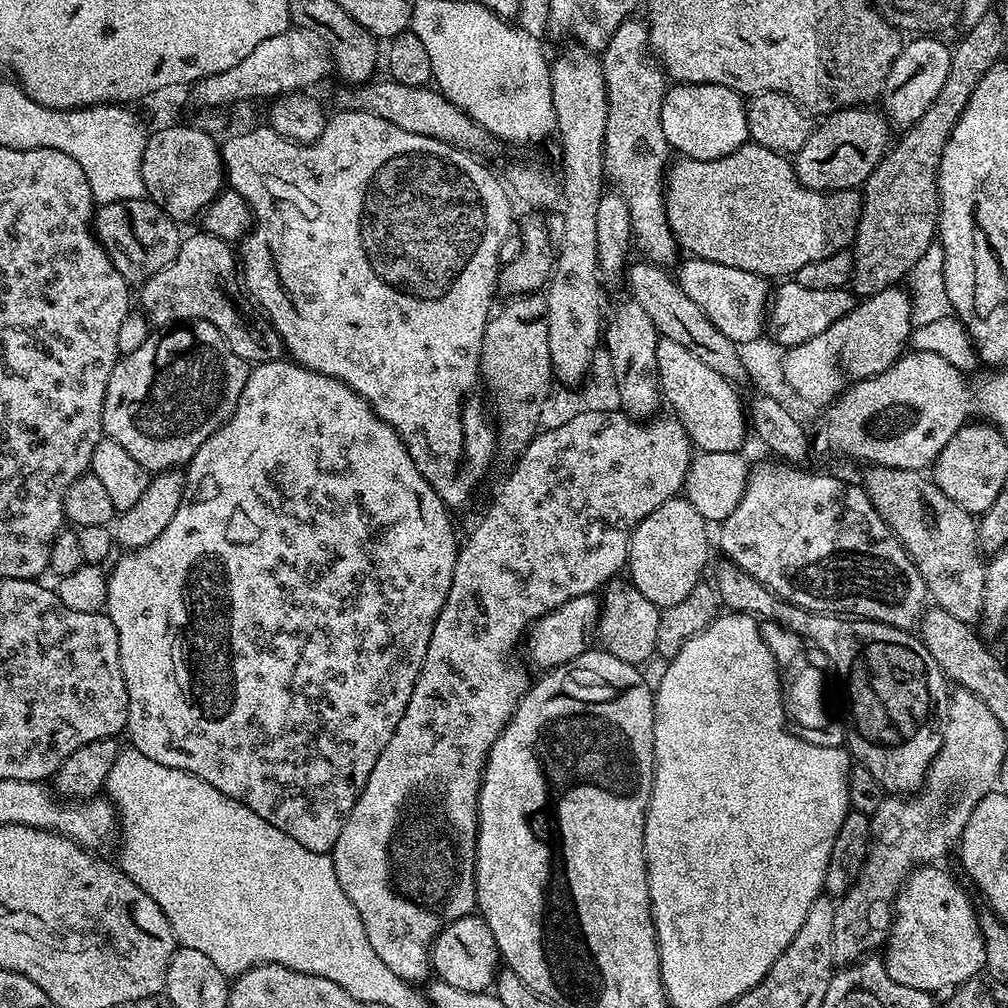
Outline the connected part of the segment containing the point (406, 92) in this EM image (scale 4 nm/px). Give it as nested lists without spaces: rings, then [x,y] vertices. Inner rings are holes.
[[[383,79],[355,86],[340,86],[336,92],[335,107],[341,112],[374,114],[378,118],[386,118],[386,122],[394,122],[394,126],[402,130],[410,130],[410,134],[429,136],[450,144],[453,148],[471,150],[476,154],[480,154],[490,142],[489,132],[479,128],[461,108],[450,102],[435,87],[402,86],[402,82]]]

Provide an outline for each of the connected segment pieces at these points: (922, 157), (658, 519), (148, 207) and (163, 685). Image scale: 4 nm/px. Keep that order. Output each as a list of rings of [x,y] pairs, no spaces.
[[[999,11],[982,15],[980,22],[969,27],[952,48],[950,74],[938,90],[938,98],[930,102],[930,110],[903,133],[900,141],[885,151],[880,163],[862,185],[860,221],[856,239],[850,245],[852,253],[851,291],[857,297],[873,296],[882,290],[899,285],[911,268],[923,258],[926,248],[937,239],[940,227],[940,195],[938,194],[938,166],[942,150],[962,114],[974,86],[1001,59],[1006,33],[1002,30]]]
[[[673,498],[662,502],[662,506],[654,510],[654,514],[642,518],[642,522],[632,531],[626,565],[632,587],[637,588],[644,597],[650,598],[650,602],[654,602],[661,610],[674,606],[674,602],[682,602],[682,598],[686,598],[686,594],[690,594],[690,590],[701,583],[703,576],[700,575],[708,564],[708,528],[702,514],[694,510],[688,499]]]
[[[119,200],[99,205],[94,212],[94,231],[97,240],[106,250],[114,270],[122,274],[129,285],[139,286],[158,274],[174,258],[180,249],[182,232],[179,232],[177,221],[156,205],[153,200]]]
[[[281,358],[281,359],[279,359],[279,360],[268,360],[268,361],[266,361],[266,362],[265,362],[265,363],[264,363],[264,364],[257,364],[257,365],[255,365],[255,367],[253,367],[253,368],[252,368],[252,369],[251,369],[251,371],[249,371],[249,374],[248,374],[248,377],[247,377],[247,378],[246,378],[246,386],[242,386],[242,398],[238,398],[238,406],[237,406],[237,407],[236,407],[236,409],[235,409],[235,410],[234,410],[234,414],[233,414],[233,415],[232,415],[232,416],[231,416],[231,417],[230,417],[230,418],[229,418],[229,420],[228,420],[228,421],[226,421],[226,422],[225,422],[225,423],[224,423],[224,424],[223,424],[223,426],[221,426],[221,427],[220,427],[220,428],[219,428],[219,429],[218,429],[218,430],[217,430],[217,432],[215,432],[215,433],[214,433],[214,434],[210,434],[210,438],[206,438],[206,442],[202,442],[202,446],[201,446],[201,447],[200,447],[200,449],[199,449],[199,450],[197,450],[197,451],[196,451],[196,453],[195,453],[195,454],[194,454],[194,458],[193,458],[193,459],[192,459],[192,461],[191,461],[191,462],[189,462],[189,464],[188,464],[188,465],[186,465],[186,479],[185,479],[185,482],[184,482],[184,497],[183,497],[183,498],[182,498],[182,502],[181,502],[181,503],[180,503],[180,505],[179,505],[179,506],[178,506],[178,514],[174,514],[174,519],[173,519],[173,520],[171,520],[171,522],[170,522],[170,526],[166,526],[166,530],[162,530],[162,534],[158,534],[158,538],[154,538],[154,542],[150,542],[150,546],[142,546],[142,547],[141,547],[141,548],[137,548],[137,549],[135,549],[135,550],[128,550],[128,551],[125,551],[125,552],[124,552],[124,553],[123,553],[123,555],[124,555],[124,557],[122,557],[122,558],[121,558],[121,560],[120,560],[120,561],[118,561],[118,562],[117,562],[117,564],[116,564],[116,565],[114,565],[114,566],[113,566],[113,568],[110,568],[110,571],[109,571],[109,572],[108,572],[108,607],[107,607],[107,609],[106,609],[106,615],[108,615],[108,617],[109,617],[109,618],[110,618],[110,622],[114,622],[114,630],[118,630],[118,654],[119,654],[119,655],[120,655],[120,657],[121,657],[121,658],[122,658],[122,678],[126,678],[126,694],[127,694],[127,695],[128,695],[128,726],[127,726],[127,729],[126,729],[126,732],[127,732],[127,735],[129,735],[129,734],[130,734],[130,735],[132,735],[132,740],[130,740],[130,744],[131,744],[131,747],[134,747],[134,748],[136,748],[136,749],[138,749],[138,750],[139,750],[139,751],[140,751],[140,752],[141,752],[141,753],[142,753],[142,754],[146,754],[146,758],[154,758],[154,762],[162,762],[162,766],[170,766],[170,767],[171,767],[171,768],[173,768],[173,769],[174,769],[174,770],[186,770],[186,771],[187,771],[187,772],[189,772],[189,773],[190,773],[190,774],[194,774],[194,775],[195,775],[195,776],[197,776],[197,777],[198,777],[198,778],[202,778],[202,782],[210,782],[210,786],[214,786],[214,790],[222,790],[222,794],[226,794],[226,798],[234,798],[234,799],[235,799],[235,800],[237,800],[237,801],[238,801],[238,802],[242,802],[242,803],[243,803],[243,804],[245,804],[245,805],[246,805],[246,806],[250,806],[250,810],[254,810],[254,814],[258,814],[258,815],[259,815],[259,816],[261,816],[261,817],[262,817],[262,818],[266,818],[266,822],[270,822],[270,826],[278,826],[278,830],[282,830],[282,831],[283,831],[283,832],[285,832],[285,833],[286,833],[286,834],[290,834],[290,838],[294,838],[294,842],[302,842],[302,846],[306,846],[306,850],[314,850],[314,851],[315,851],[315,852],[326,852],[326,853],[331,853],[331,851],[332,851],[332,847],[333,847],[333,846],[334,846],[334,842],[338,842],[338,834],[339,834],[339,833],[340,833],[340,831],[341,831],[341,830],[342,830],[342,826],[343,826],[343,825],[344,825],[344,823],[345,823],[345,822],[346,822],[346,818],[347,818],[347,817],[348,817],[348,815],[349,815],[349,814],[350,814],[350,810],[354,810],[354,802],[358,802],[358,798],[359,798],[359,797],[360,797],[360,795],[361,795],[361,794],[362,794],[362,790],[363,790],[363,789],[364,789],[364,787],[365,787],[365,786],[366,786],[366,778],[370,778],[370,770],[374,770],[374,766],[375,766],[375,765],[376,765],[376,764],[377,764],[377,762],[378,762],[378,757],[379,757],[379,756],[381,756],[381,755],[382,755],[382,750],[386,750],[386,742],[390,742],[390,738],[394,738],[394,734],[395,734],[395,733],[396,733],[396,727],[397,727],[397,726],[398,726],[398,722],[399,722],[399,721],[400,721],[400,719],[401,719],[401,718],[402,718],[402,714],[403,714],[403,713],[404,713],[404,711],[405,711],[405,710],[406,710],[406,706],[407,706],[407,705],[408,705],[408,703],[409,703],[409,702],[410,702],[410,694],[414,694],[414,682],[418,682],[418,674],[419,674],[419,673],[420,673],[420,671],[421,671],[421,670],[422,670],[422,662],[423,662],[423,661],[424,661],[424,659],[425,659],[425,658],[426,658],[426,650],[427,650],[427,649],[428,649],[428,647],[429,647],[429,646],[430,646],[430,634],[434,634],[434,622],[438,622],[438,614],[439,614],[439,613],[440,613],[440,611],[441,611],[441,610],[442,610],[442,606],[443,606],[443,605],[444,605],[444,603],[445,603],[445,602],[446,602],[446,594],[450,594],[450,582],[451,582],[451,581],[452,581],[452,579],[453,579],[453,578],[454,578],[454,566],[455,566],[455,565],[456,565],[456,554],[457,554],[457,551],[458,551],[458,539],[457,539],[457,540],[456,540],[456,532],[455,532],[455,530],[454,530],[454,529],[452,529],[452,520],[451,520],[451,518],[450,518],[450,517],[448,517],[448,515],[450,515],[450,509],[449,509],[449,507],[448,507],[448,505],[447,505],[447,504],[444,504],[444,503],[443,503],[443,502],[442,502],[442,498],[438,498],[438,494],[437,494],[437,493],[436,493],[436,491],[435,491],[435,490],[434,490],[434,486],[430,486],[430,482],[426,482],[426,478],[422,478],[422,474],[421,474],[421,473],[420,473],[420,471],[419,471],[419,470],[418,470],[418,466],[416,466],[416,465],[415,465],[415,464],[414,464],[414,458],[410,458],[410,454],[409,454],[409,453],[408,453],[408,447],[406,447],[406,445],[405,445],[405,444],[404,444],[404,443],[403,443],[403,442],[402,442],[402,438],[401,438],[401,437],[400,437],[400,436],[399,436],[399,434],[397,434],[397,433],[396,433],[396,431],[395,431],[395,430],[393,430],[393,429],[392,429],[392,427],[390,427],[390,425],[388,425],[388,424],[387,424],[387,422],[386,422],[386,421],[384,421],[384,420],[383,420],[383,419],[382,419],[382,418],[380,418],[380,417],[379,417],[379,416],[378,416],[378,414],[377,414],[377,413],[376,413],[376,412],[375,412],[375,410],[374,410],[374,409],[372,409],[372,408],[371,408],[371,407],[370,407],[370,405],[369,405],[369,404],[367,404],[367,402],[366,402],[366,401],[365,401],[365,400],[364,400],[364,399],[362,399],[362,397],[361,397],[361,396],[359,396],[359,394],[358,394],[358,393],[356,393],[356,391],[354,391],[354,389],[353,389],[353,388],[351,388],[351,387],[350,387],[350,386],[348,386],[348,385],[346,385],[346,384],[344,384],[344,383],[342,383],[342,381],[340,381],[340,380],[339,380],[339,379],[338,379],[338,378],[332,378],[332,377],[330,377],[330,376],[327,376],[327,375],[326,375],[326,374],[322,374],[322,373],[321,373],[321,372],[315,372],[315,371],[314,371],[314,370],[310,370],[310,369],[309,369],[309,368],[303,368],[303,367],[302,367],[302,365],[301,365],[301,364],[298,364],[298,363],[295,363],[295,362],[293,362],[293,361],[292,361],[292,360],[291,360],[291,359],[288,359],[288,358]]]

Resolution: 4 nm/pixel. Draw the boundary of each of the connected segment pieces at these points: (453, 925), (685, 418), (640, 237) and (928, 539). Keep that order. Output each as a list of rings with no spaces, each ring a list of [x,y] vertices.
[[[473,914],[450,922],[432,943],[432,972],[458,990],[487,992],[493,987],[496,973],[501,967],[500,951],[494,942],[494,934],[483,916]]]
[[[663,338],[658,342],[658,374],[663,399],[688,431],[688,438],[700,452],[740,452],[744,435],[749,435],[746,404],[736,393],[737,385],[710,370],[706,362],[694,358],[686,346]]]
[[[629,18],[614,30],[610,42],[602,50],[604,77],[606,78],[606,134],[604,135],[604,175],[607,183],[624,197],[632,219],[632,235],[637,245],[644,247],[643,255],[651,263],[672,266],[677,263],[678,245],[666,218],[664,186],[669,167],[670,149],[666,134],[662,134],[662,102],[666,91],[666,73],[654,59],[648,47],[648,26],[643,19]]]
[[[881,464],[865,467],[863,470],[865,472],[862,487],[866,490],[870,502],[874,502],[878,514],[882,514],[884,521],[888,523],[918,566],[919,573],[926,582],[931,601],[959,621],[975,623],[981,617],[986,572],[986,562],[979,546],[979,529],[975,517],[970,512],[962,510],[952,498],[947,498],[946,494],[933,483],[931,477],[921,471],[887,468]]]

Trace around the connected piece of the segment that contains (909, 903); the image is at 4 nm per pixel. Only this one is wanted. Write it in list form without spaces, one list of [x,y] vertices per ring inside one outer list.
[[[940,866],[914,868],[896,893],[892,931],[888,933],[883,952],[882,959],[890,978],[914,990],[939,994],[943,988],[952,990],[969,980],[977,979],[981,975],[979,972],[983,973],[986,968],[977,905],[972,905],[971,898],[956,885],[955,878],[947,876]]]

